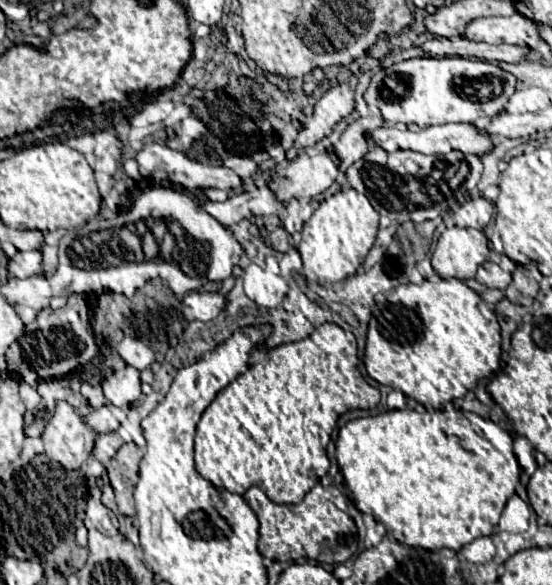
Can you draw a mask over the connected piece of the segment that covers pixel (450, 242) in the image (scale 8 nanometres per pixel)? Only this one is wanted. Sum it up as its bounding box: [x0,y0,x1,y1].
[432,227,488,279]

